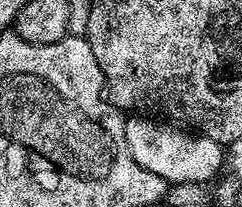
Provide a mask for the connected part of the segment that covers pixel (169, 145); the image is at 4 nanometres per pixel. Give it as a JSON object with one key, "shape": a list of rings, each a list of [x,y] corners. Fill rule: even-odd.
{"shape":[[[133,114],[125,119],[124,136],[137,165],[159,174],[168,183],[208,183],[225,162],[224,147],[213,139],[190,132],[145,114]],[[179,129],[179,130],[177,130]],[[183,131],[185,132],[183,132]]]}

